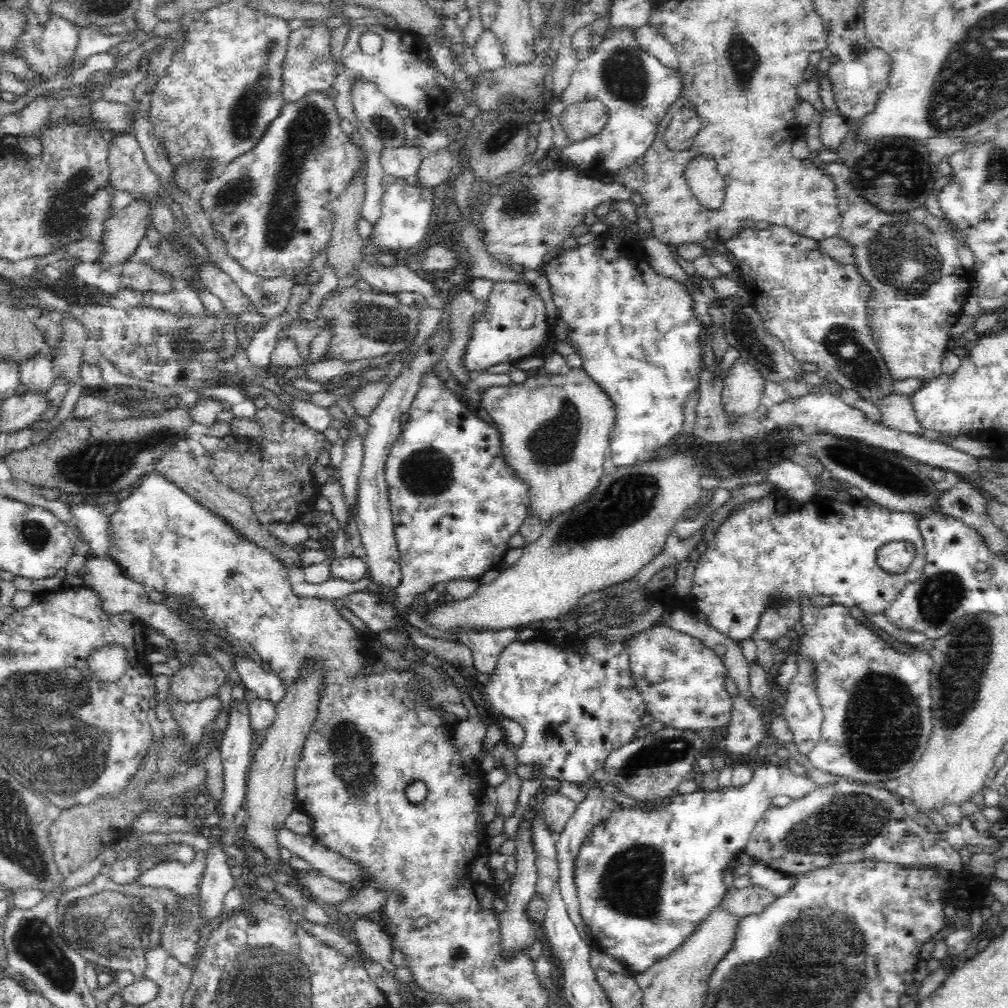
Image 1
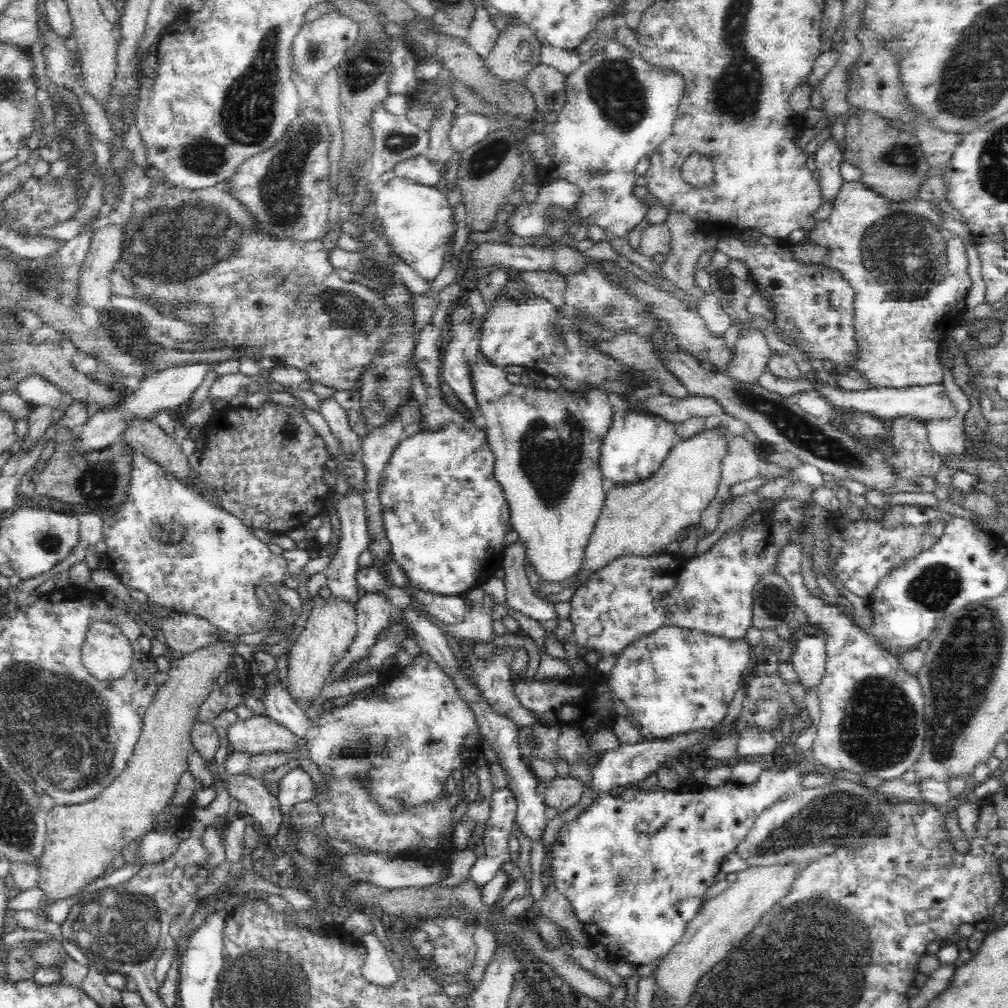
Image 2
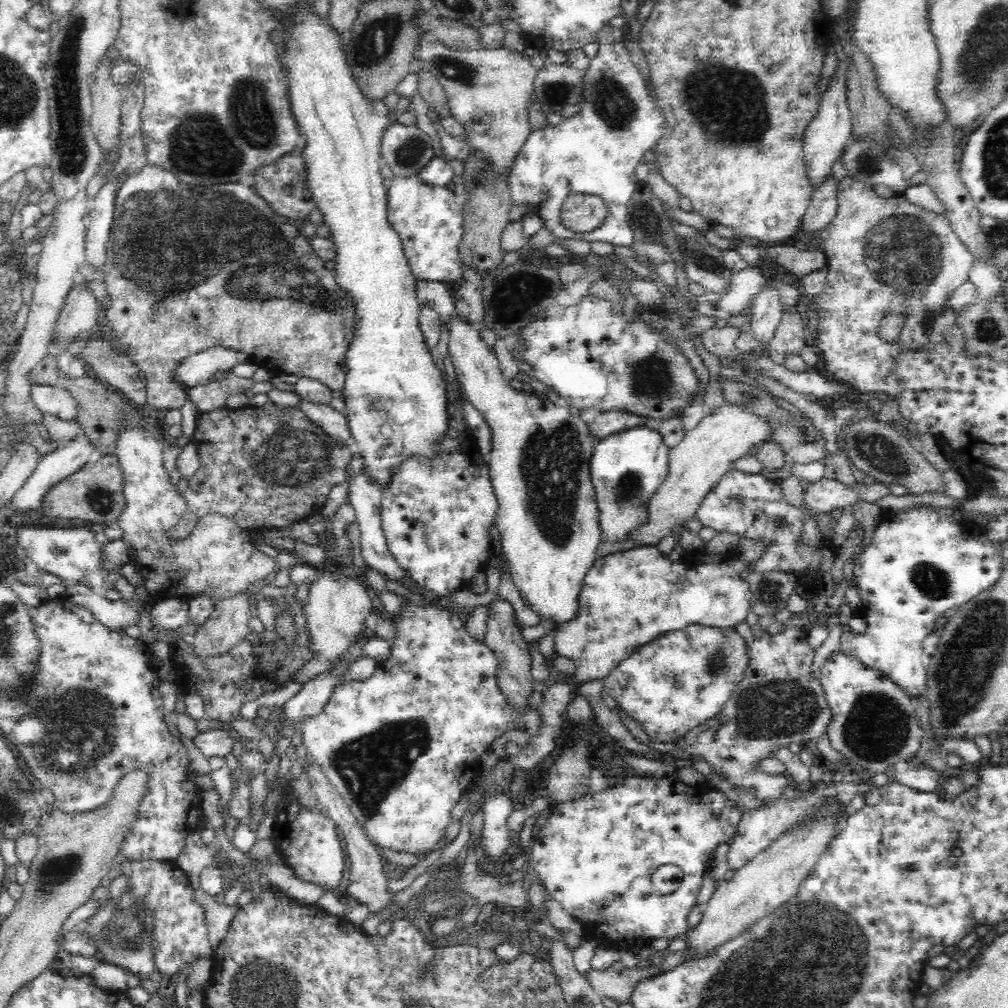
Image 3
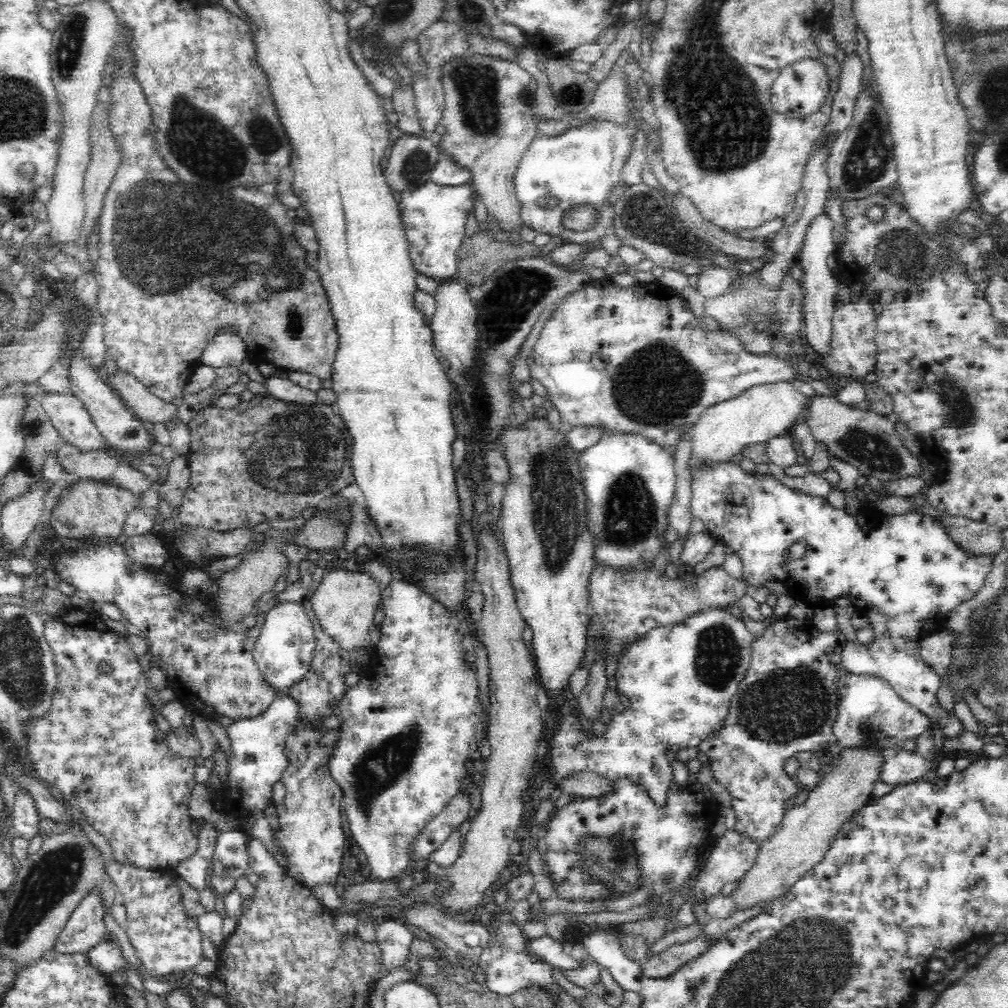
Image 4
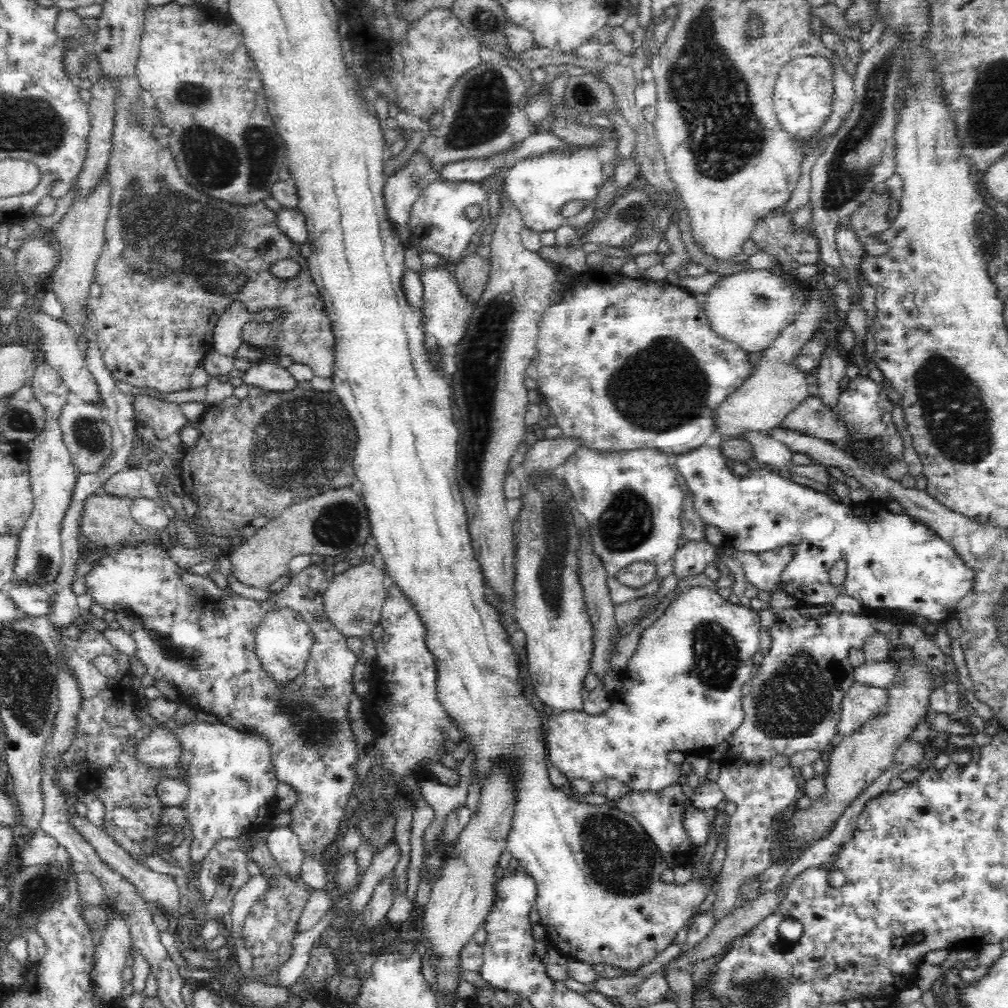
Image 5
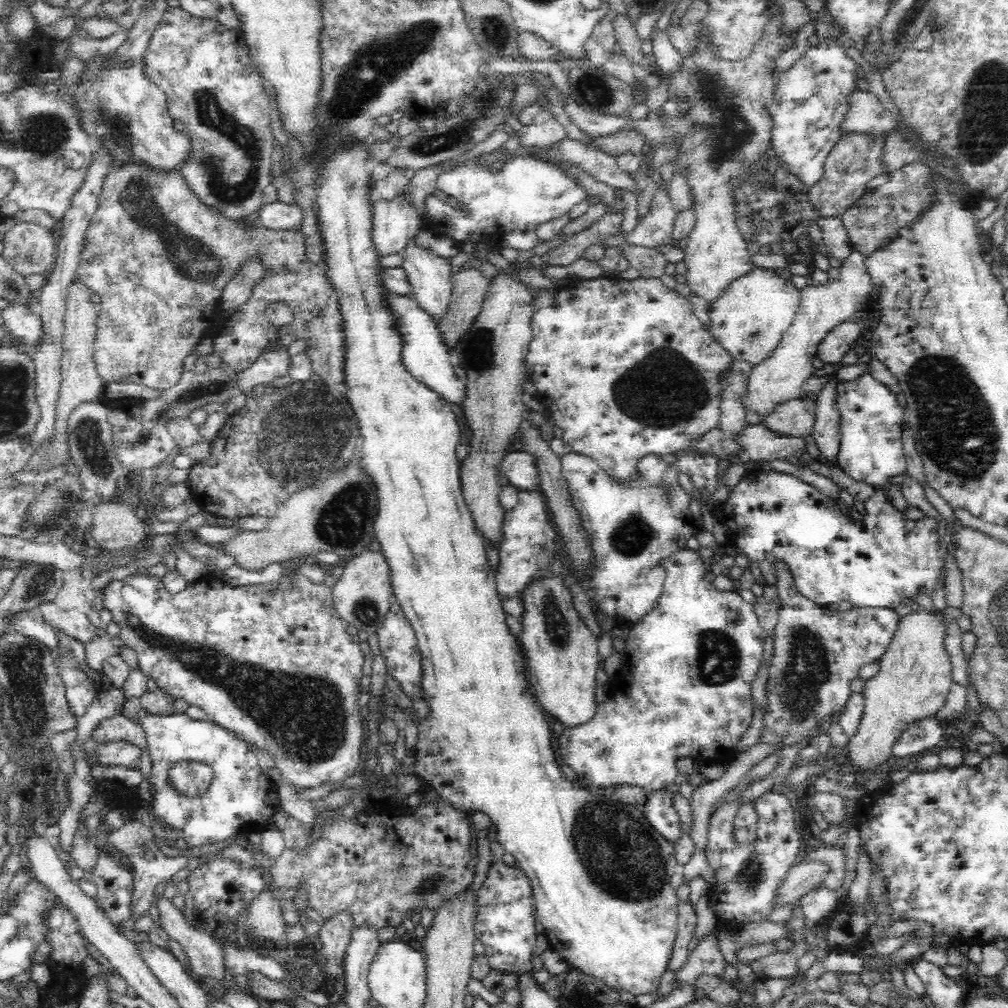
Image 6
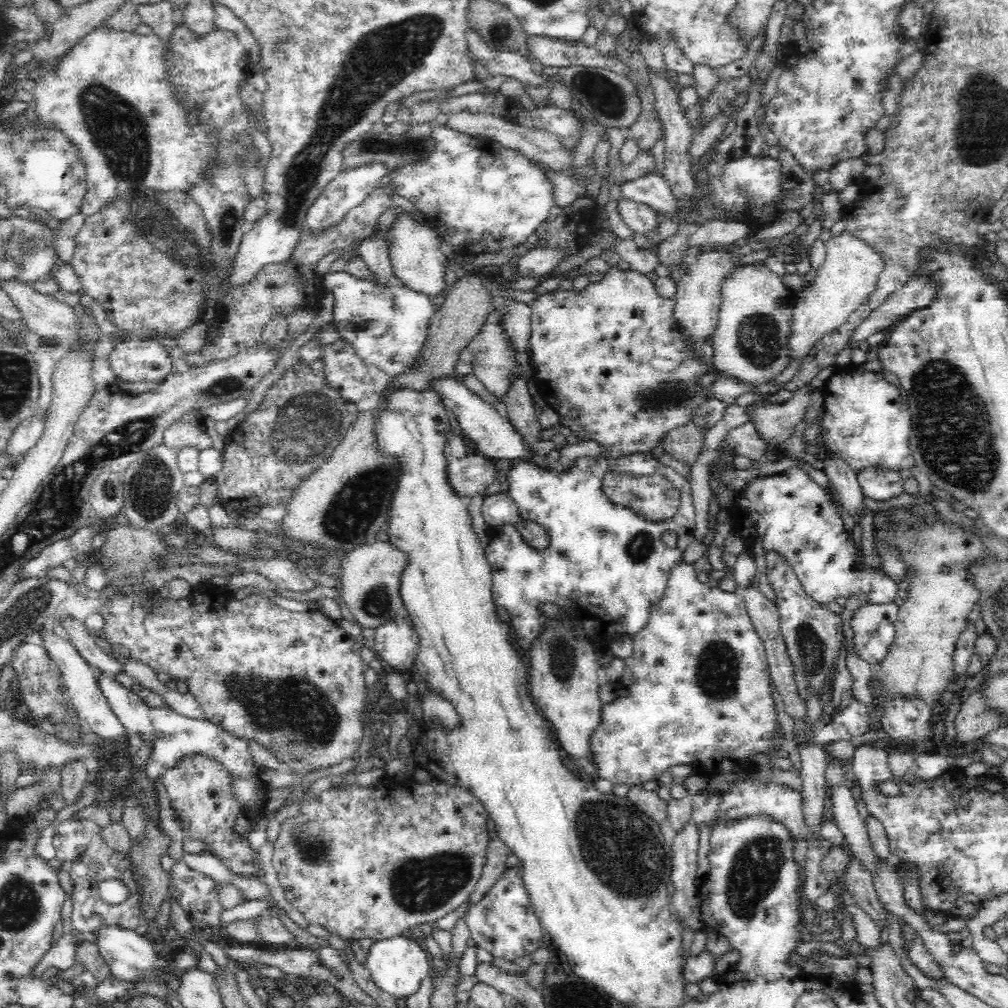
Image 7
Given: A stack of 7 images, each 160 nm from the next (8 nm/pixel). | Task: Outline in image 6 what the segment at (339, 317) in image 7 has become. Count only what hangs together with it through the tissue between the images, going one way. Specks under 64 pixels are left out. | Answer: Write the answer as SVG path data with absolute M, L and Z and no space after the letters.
M383 287L380 290L380 295L382 295L382 303L386 305L388 313L394 319L394 330L402 341L402 346L400 346L401 366L406 369L411 378L417 380L432 392L439 394L442 400L456 404L464 410L466 383L458 380L454 369L452 369L451 354L440 339L437 319L421 308L411 296L400 296L385 290Z

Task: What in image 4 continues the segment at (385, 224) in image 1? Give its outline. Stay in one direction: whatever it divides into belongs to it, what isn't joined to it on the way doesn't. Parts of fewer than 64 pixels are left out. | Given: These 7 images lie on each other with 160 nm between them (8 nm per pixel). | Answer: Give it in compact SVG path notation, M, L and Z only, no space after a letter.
M428 180L424 186L412 192L404 192L398 200L400 217L404 224L405 239L409 246L409 257L420 274L436 280L447 280L457 276L457 252L465 236L464 226L476 208L476 192L472 186L440 186Z

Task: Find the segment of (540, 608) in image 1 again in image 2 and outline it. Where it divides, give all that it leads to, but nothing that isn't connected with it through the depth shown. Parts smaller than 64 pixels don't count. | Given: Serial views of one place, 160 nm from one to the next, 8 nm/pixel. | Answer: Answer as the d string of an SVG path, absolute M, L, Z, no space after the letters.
M718 426L718 428L705 431L700 427L700 434L696 434L696 436L692 434L692 438L686 440L686 442L680 442L680 444L676 442L676 446L669 450L664 462L648 478L639 479L638 482L611 484L608 492L605 492L605 500L600 515L598 515L596 522L594 522L594 528L588 536L588 544L584 548L585 560L581 563L578 571L574 572L570 578L560 580L558 583L549 584L544 580L544 582L540 582L540 588L530 586L534 595L542 601L550 602L549 596L556 596L566 588L576 590L590 576L595 575L600 569L610 564L610 561L618 560L618 557L647 557L669 554L668 545L676 540L678 532L686 526L698 525L700 514L708 508L714 498L721 478L722 458L726 456L726 441L720 439L722 435L716 433L716 431L732 430L733 428L734 426Z

